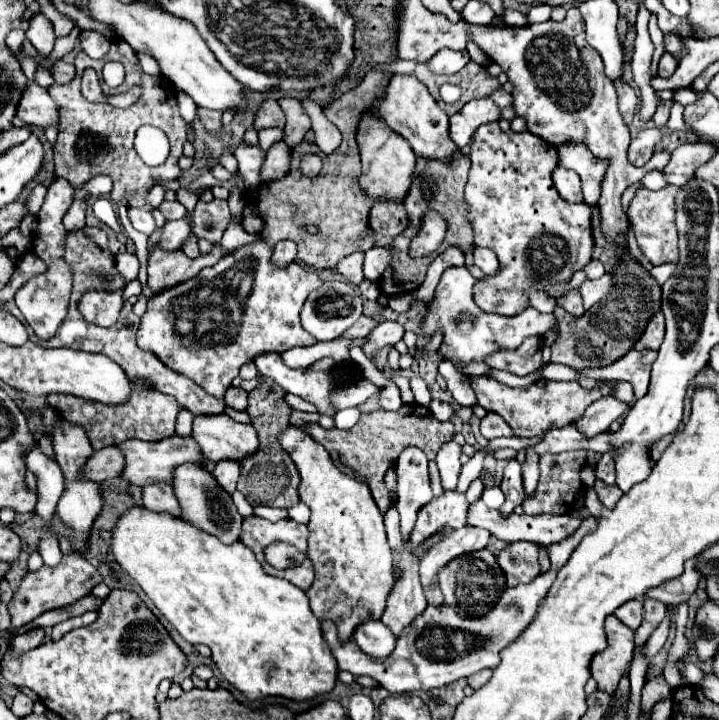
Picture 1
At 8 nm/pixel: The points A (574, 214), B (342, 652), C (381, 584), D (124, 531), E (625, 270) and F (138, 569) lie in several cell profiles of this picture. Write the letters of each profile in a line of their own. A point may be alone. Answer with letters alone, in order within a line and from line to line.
A
B
C
D F
E

